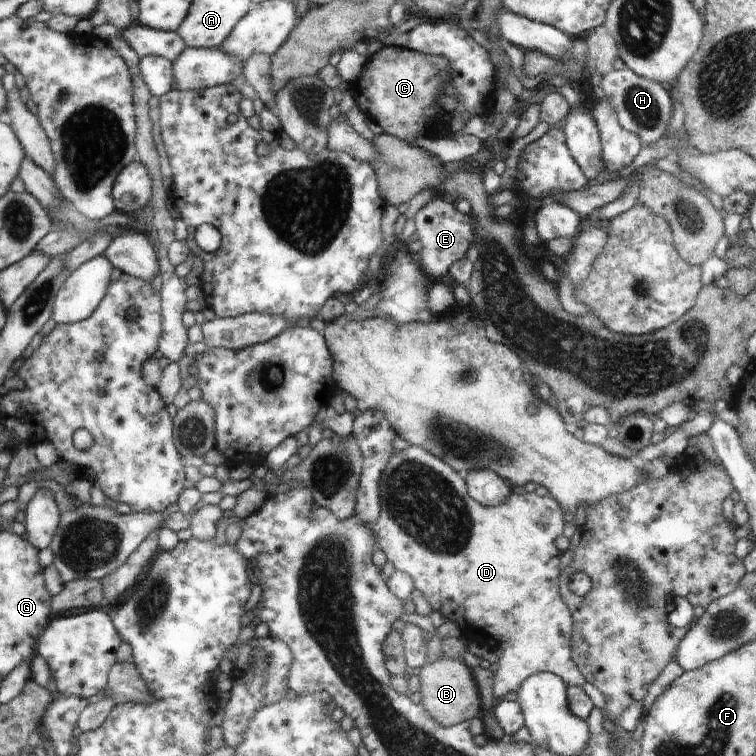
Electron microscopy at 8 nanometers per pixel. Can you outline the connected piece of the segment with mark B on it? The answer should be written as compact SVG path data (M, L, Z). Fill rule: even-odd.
M449 657L437 658L432 664L424 664L419 672L420 704L430 716L442 726L456 726L458 723L470 721L475 716L483 716L484 706L480 700L477 684L472 669L464 662L450 660Z

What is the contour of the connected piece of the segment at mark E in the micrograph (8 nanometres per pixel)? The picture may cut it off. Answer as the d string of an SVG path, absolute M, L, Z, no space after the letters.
M440 196L434 197L418 210L414 218L418 238L424 246L424 250L418 252L416 258L422 264L424 272L428 272L436 281L446 278L450 266L456 260L466 257L466 252L474 242L475 226L472 216L458 211L454 205Z

